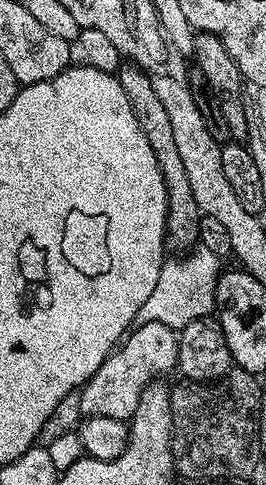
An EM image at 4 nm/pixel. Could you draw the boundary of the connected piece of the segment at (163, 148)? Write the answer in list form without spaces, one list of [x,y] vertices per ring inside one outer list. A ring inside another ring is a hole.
[[[123,64],[116,71],[118,83],[124,88],[124,96],[128,96],[128,104],[132,104],[132,112],[136,116],[136,124],[144,136],[148,136],[148,144],[152,148],[152,156],[156,156],[156,164],[160,164],[160,172],[164,176],[166,189],[166,249],[170,252],[186,252],[198,242],[198,223],[200,215],[196,200],[192,200],[192,184],[188,184],[188,175],[176,148],[176,140],[172,133],[168,112],[152,89],[152,80],[140,67]]]

